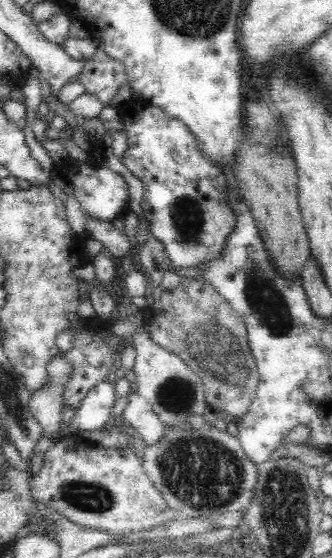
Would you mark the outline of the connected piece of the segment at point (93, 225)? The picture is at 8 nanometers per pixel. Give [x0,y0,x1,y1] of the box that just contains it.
[85,215,133,258]

